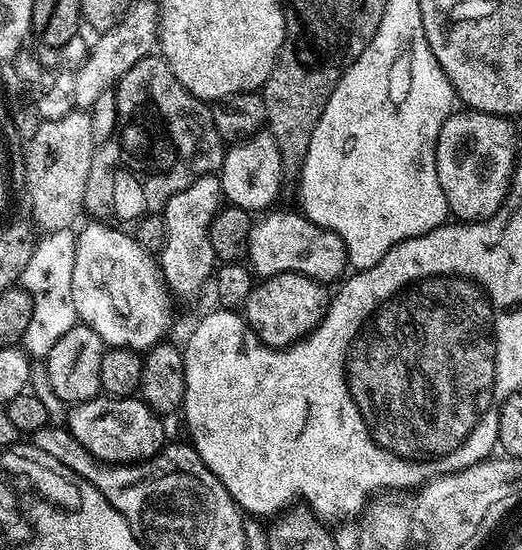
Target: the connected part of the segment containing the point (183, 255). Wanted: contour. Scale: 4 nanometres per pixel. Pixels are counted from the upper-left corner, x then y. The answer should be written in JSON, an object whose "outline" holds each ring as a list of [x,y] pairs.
{"outline":[[[207,174],[193,180],[167,202],[164,209],[166,241],[160,253],[160,267],[162,278],[171,293],[178,295],[179,292],[186,296],[189,292],[198,292],[205,286],[206,279],[215,275],[216,257],[210,241],[210,227],[223,200],[221,179]]]}

